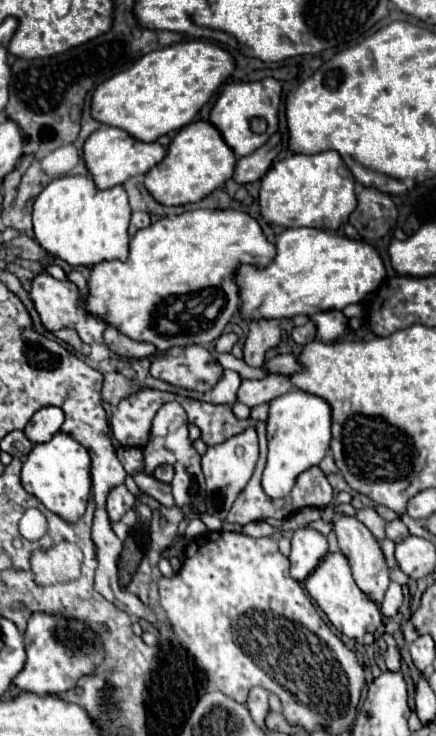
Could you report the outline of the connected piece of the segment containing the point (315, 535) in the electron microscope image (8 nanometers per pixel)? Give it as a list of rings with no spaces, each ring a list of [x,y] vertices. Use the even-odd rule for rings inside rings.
[[[299,528],[291,538],[291,576],[303,582],[327,554],[327,538],[313,528]]]

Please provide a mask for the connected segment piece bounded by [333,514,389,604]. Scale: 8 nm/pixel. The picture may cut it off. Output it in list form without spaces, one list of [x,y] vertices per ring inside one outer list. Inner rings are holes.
[[[335,514],[333,516],[333,530],[335,530],[337,540],[339,540],[339,550],[347,556],[347,560],[351,564],[353,578],[355,578],[357,586],[363,592],[367,592],[377,604],[381,604],[383,594],[389,586],[389,570],[387,570],[387,564],[385,564],[385,556],[379,548],[379,542],[375,540],[371,530],[363,522],[359,522],[357,518],[347,516],[347,514]]]

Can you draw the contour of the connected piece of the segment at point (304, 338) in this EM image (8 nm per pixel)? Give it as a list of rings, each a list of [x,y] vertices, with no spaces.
[[[309,320],[305,326],[293,328],[291,338],[293,338],[297,344],[309,344],[309,342],[315,340],[315,334],[317,334],[317,326],[315,326],[313,320]]]

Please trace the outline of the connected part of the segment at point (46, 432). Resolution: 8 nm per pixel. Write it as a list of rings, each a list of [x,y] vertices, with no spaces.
[[[45,406],[41,408],[31,420],[29,424],[25,426],[25,434],[31,442],[35,444],[41,444],[41,442],[47,442],[53,438],[55,432],[61,430],[61,424],[63,424],[63,410],[61,408],[55,408],[55,406]]]

